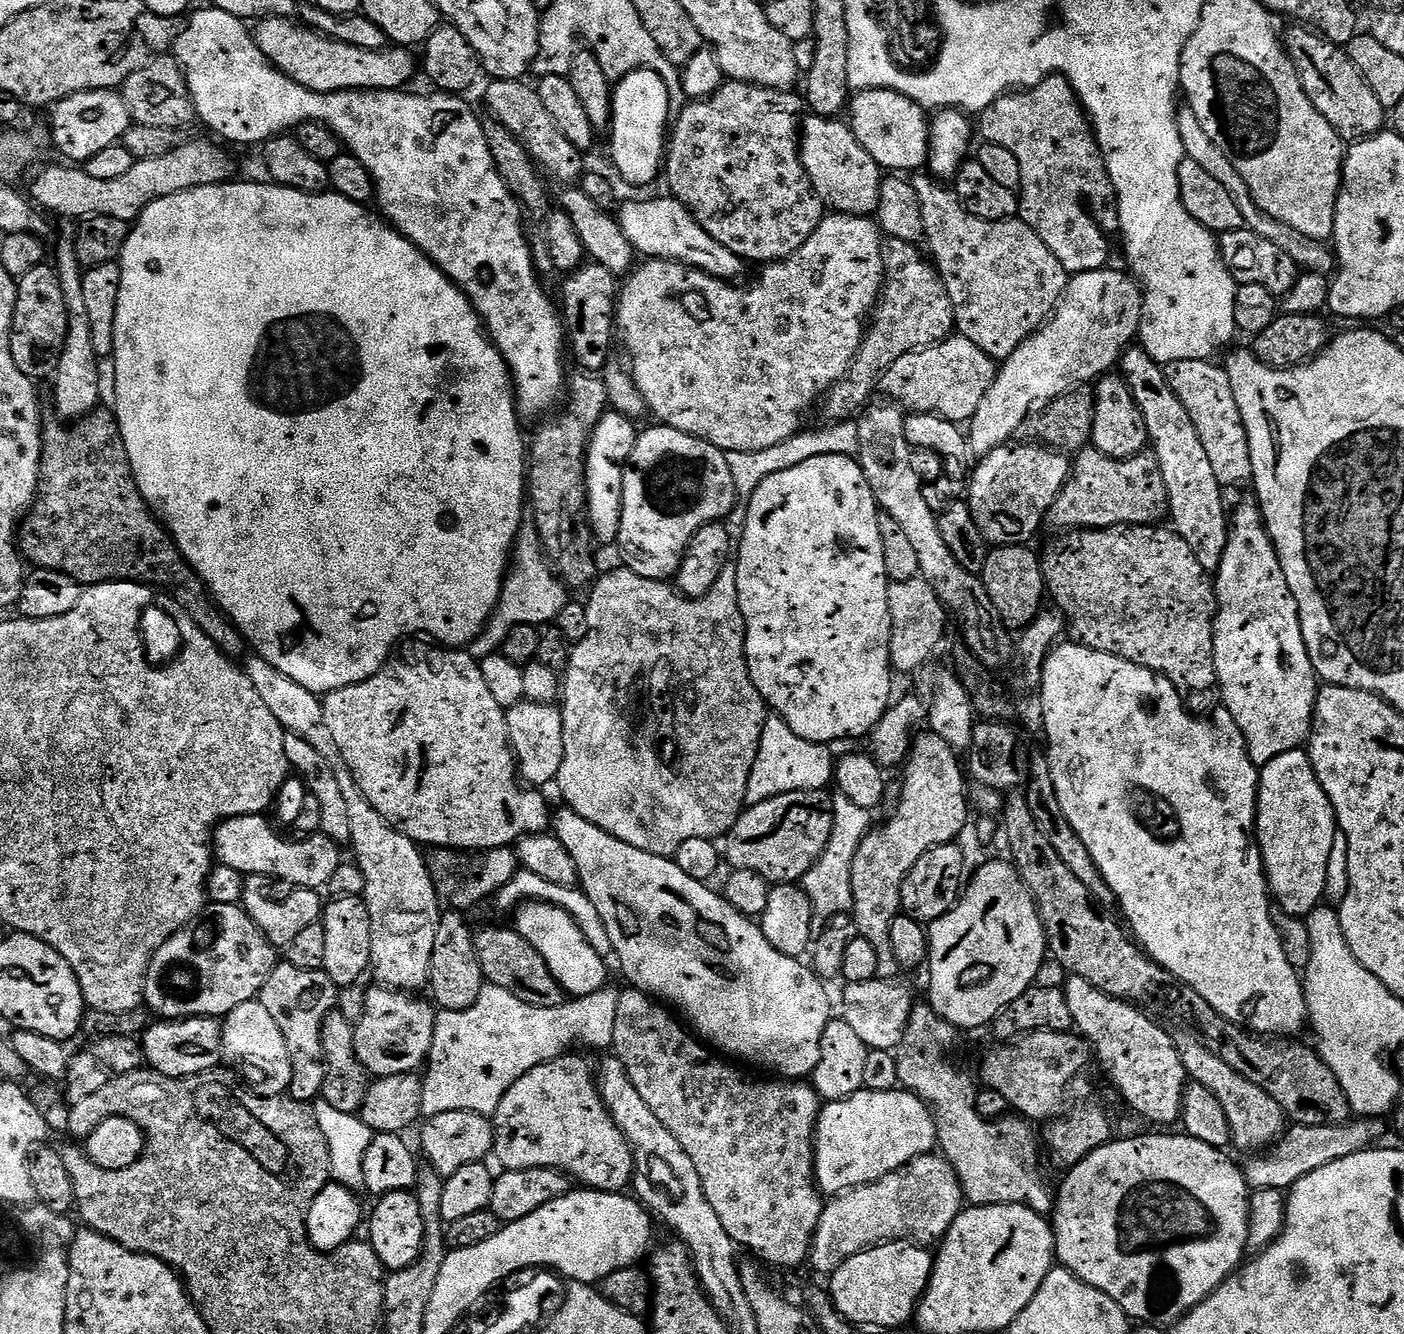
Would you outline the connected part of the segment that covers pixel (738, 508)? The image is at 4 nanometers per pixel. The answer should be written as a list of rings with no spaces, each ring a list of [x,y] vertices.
[[[855,419],[831,421],[825,423],[825,425],[814,430],[801,430],[786,441],[768,447],[766,450],[728,451],[725,453],[724,456],[726,462],[729,463],[730,474],[733,475],[737,498],[736,503],[731,508],[730,515],[726,518],[727,523],[733,529],[738,530],[744,526],[748,513],[749,498],[753,496],[754,490],[770,474],[781,473],[782,470],[801,465],[802,462],[809,461],[810,458],[824,456],[850,456],[854,458],[859,455],[858,422]]]

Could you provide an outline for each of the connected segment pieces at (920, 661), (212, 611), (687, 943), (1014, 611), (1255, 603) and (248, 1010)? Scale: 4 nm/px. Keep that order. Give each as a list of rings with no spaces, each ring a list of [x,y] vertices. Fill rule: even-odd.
[[[923,578],[908,582],[891,582],[888,586],[888,605],[890,606],[890,658],[893,669],[900,672],[916,672],[936,652],[936,647],[944,640],[948,628],[949,613],[938,598],[934,586]]]
[[[97,407],[96,411],[72,422],[45,423],[42,428],[44,453],[40,455],[40,491],[18,528],[18,547],[27,563],[37,569],[62,571],[82,586],[105,584],[111,580],[139,580],[151,584],[172,596],[184,607],[186,614],[233,658],[245,655],[246,641],[240,629],[220,611],[215,599],[206,591],[204,581],[188,565],[180,547],[167,528],[154,515],[148,501],[142,498],[132,476],[130,458],[122,442],[120,424],[115,411]]]
[[[567,806],[561,807],[561,809],[561,812],[557,811],[554,816],[554,835],[560,839],[562,846],[566,846],[566,850],[570,850],[570,858],[574,858],[579,887],[590,898],[590,902],[594,902],[598,914],[602,917],[602,926],[606,926],[606,934],[610,934],[615,959],[620,959],[620,968],[624,971],[625,978],[632,983],[629,985],[637,992],[647,992],[657,1001],[667,1002],[677,1013],[684,1012],[683,1019],[691,1025],[695,1035],[705,1045],[715,1049],[717,1053],[728,1058],[735,1058],[737,1061],[749,1060],[752,1064],[765,1064],[766,1067],[776,1071],[773,1073],[777,1077],[786,1080],[804,1080],[811,1077],[812,1071],[818,1066],[822,1030],[826,1030],[828,1021],[834,1016],[832,1004],[828,1001],[828,992],[824,989],[825,981],[817,976],[803,959],[787,956],[774,950],[774,946],[770,946],[770,942],[766,942],[766,934],[753,917],[743,916],[738,910],[734,910],[734,906],[730,906],[730,902],[724,899],[717,889],[715,892],[714,889],[707,888],[710,887],[707,883],[695,880],[686,874],[676,864],[675,859],[646,854],[646,850],[638,850],[634,846],[606,834],[606,830],[594,826],[594,822],[588,822],[586,818],[582,818],[582,814],[578,814],[574,809]]]
[[[996,546],[989,551],[986,558],[986,566],[982,573],[982,579],[986,590],[990,594],[992,609],[1000,615],[1000,620],[1009,630],[1023,630],[1040,615],[1044,598],[1046,600],[1046,585],[1044,582],[1044,570],[1039,555],[1031,552],[1028,546]]]
[[[1249,498],[1231,513],[1226,552],[1214,574],[1214,583],[1218,693],[1244,735],[1250,758],[1263,766],[1278,754],[1297,751],[1311,737],[1318,677],[1302,638],[1298,602],[1294,602],[1294,594],[1286,586],[1286,574],[1282,574],[1280,559],[1255,499]]]
[[[259,999],[242,1002],[242,1006],[223,1017],[222,1027],[224,1060],[260,1095],[285,1095],[292,1077],[290,1054],[286,1050],[286,1038],[282,1038],[282,1030],[278,1030],[274,1018],[270,1018],[266,1006],[262,1006]]]

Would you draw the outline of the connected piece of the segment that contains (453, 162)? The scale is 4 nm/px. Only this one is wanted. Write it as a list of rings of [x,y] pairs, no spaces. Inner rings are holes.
[[[211,6],[194,12],[187,17],[188,25],[179,29],[174,55],[184,70],[199,123],[217,132],[212,134],[229,145],[260,146],[274,136],[299,128],[308,120],[334,130],[341,145],[370,170],[370,178],[374,178],[376,187],[374,200],[377,205],[380,203],[383,219],[414,247],[427,254],[453,284],[466,293],[474,310],[480,313],[492,343],[512,373],[521,417],[540,418],[551,413],[561,403],[566,388],[566,329],[553,297],[551,300],[547,290],[540,285],[542,277],[532,260],[522,205],[506,186],[502,174],[498,174],[486,142],[484,120],[476,117],[475,110],[464,101],[465,97],[439,90],[433,91],[433,96],[415,96],[409,90],[315,92],[294,82],[292,76],[280,71],[269,56],[262,54],[245,21]]]

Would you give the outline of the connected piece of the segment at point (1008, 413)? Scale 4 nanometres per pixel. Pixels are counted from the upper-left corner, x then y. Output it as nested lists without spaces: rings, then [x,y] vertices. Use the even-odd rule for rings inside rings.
[[[1105,266],[1075,273],[1069,279],[1052,315],[1010,354],[1010,358],[1003,360],[990,390],[986,390],[986,398],[982,398],[978,410],[974,410],[966,428],[973,457],[985,456],[1009,443],[1023,422],[1025,425],[1033,415],[1036,400],[1056,400],[1099,380],[1119,365],[1121,356],[1137,339],[1140,320],[1144,317],[1143,291],[1139,283],[1124,272]]]

